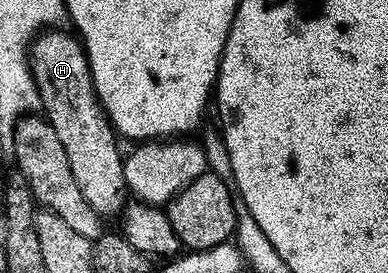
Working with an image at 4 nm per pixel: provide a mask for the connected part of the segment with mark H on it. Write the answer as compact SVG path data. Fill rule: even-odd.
M44 30L33 39L28 53L28 64L40 95L43 115L54 126L54 134L66 149L70 174L82 190L82 198L101 218L119 217L125 207L124 156L116 145L117 133L108 122L105 110L92 85L92 75L84 45L71 31Z

